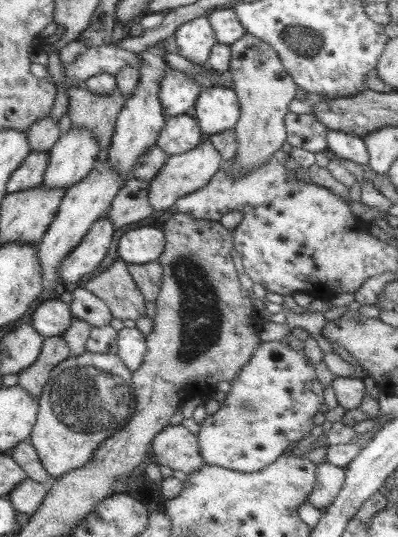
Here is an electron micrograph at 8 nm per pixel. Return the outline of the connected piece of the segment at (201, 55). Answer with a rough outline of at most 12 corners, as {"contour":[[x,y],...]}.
{"contour":[[207,16],[175,31],[178,54],[204,66],[218,37]]}

